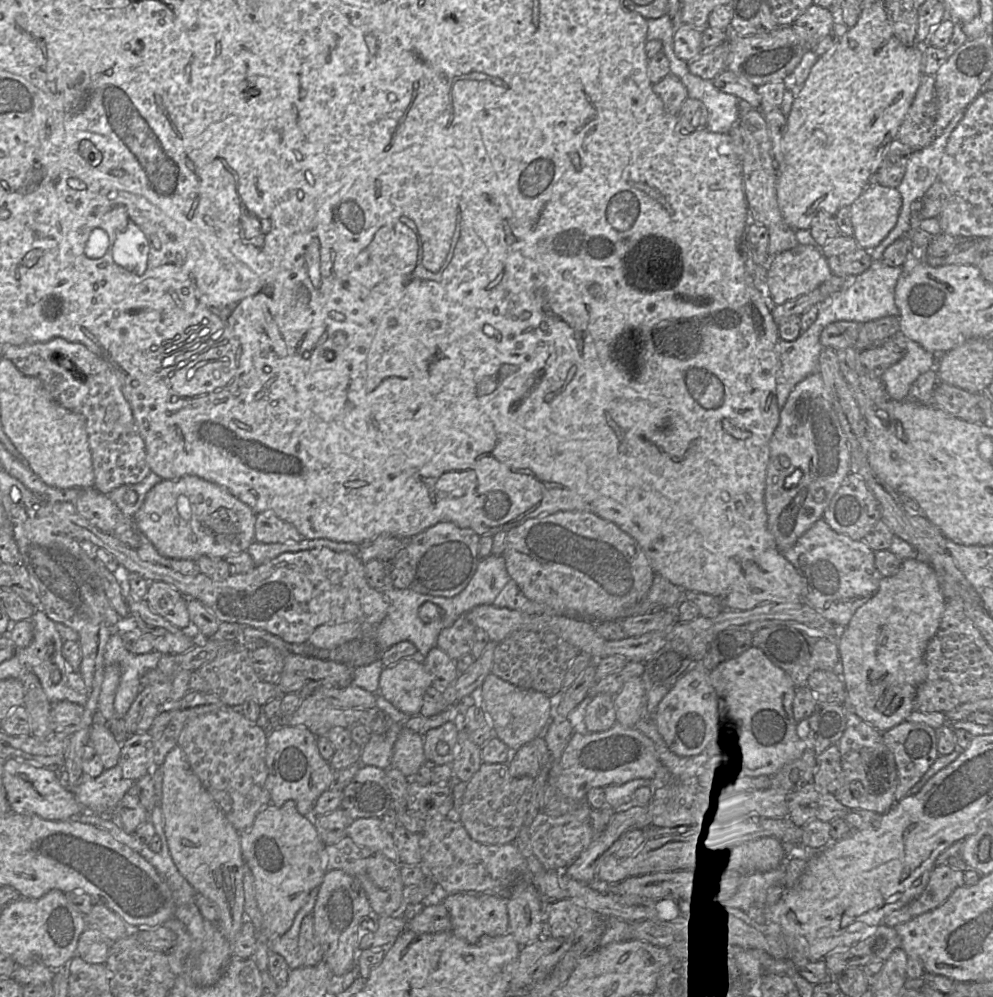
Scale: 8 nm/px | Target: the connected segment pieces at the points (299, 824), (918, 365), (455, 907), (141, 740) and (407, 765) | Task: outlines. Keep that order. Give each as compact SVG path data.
M293 800L286 801L282 807L270 804L263 809L253 825L240 834L240 843L244 861L253 875L256 900L263 918L252 957L258 970L263 972L268 971L269 940L290 929L311 891L320 887L327 872L328 856L312 818L300 814Z
M911 340L904 343L904 352L903 358L880 378L890 398L896 401L905 400L918 377L934 369L939 358Z
M456 893L446 895L442 904L447 908L450 920L450 931L465 940L474 944L483 936L497 937L509 932L509 917L507 910L507 899L485 893Z
M149 732L131 735L124 743L119 766L124 778L137 782L154 764L152 738Z
M403 728L393 748L391 766L405 776L412 776L424 764L424 738L417 732Z

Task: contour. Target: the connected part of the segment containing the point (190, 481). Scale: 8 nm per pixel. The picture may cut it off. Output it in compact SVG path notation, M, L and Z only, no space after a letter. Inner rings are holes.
M194 475L162 479L146 495L133 517L132 523L164 557L196 561L203 555L224 559L228 555L244 552L255 539L256 513L224 487Z

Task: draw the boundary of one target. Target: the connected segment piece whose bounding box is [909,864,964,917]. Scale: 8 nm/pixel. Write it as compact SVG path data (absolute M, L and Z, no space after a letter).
M948 864L935 866L923 892L909 904L911 917L941 906L961 886L964 886L963 871L953 869Z

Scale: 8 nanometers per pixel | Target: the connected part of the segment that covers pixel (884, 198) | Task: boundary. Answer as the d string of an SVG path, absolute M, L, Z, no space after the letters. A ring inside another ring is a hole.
M871 183L849 207L857 243L869 252L877 247L895 227L901 207L898 189Z

